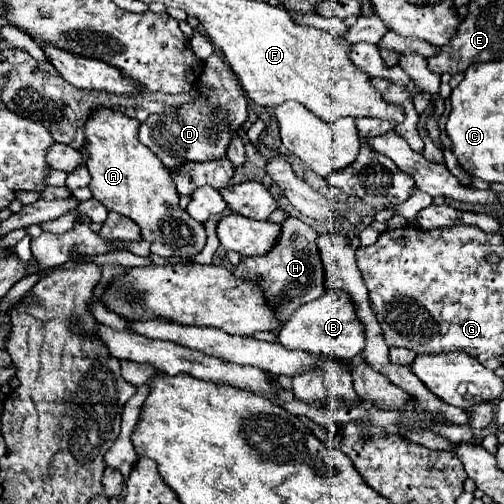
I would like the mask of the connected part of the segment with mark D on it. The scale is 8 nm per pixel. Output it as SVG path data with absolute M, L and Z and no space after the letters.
M212 53L200 77L200 83L212 87L202 91L210 103L206 105L184 105L182 109L166 109L160 115L150 115L138 127L138 141L144 143L166 167L174 167L186 161L210 161L226 155L226 145L230 143L230 133L246 121L246 95L224 59Z

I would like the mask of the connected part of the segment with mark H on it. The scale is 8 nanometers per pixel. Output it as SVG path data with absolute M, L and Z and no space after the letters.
M288 215L280 223L280 227L282 231L276 239L276 245L266 255L242 257L234 269L234 275L256 283L262 289L266 305L274 311L276 319L280 323L286 323L288 317L300 305L312 299L318 299L328 289L326 289L326 275L324 275L324 265L320 259L320 249L316 243L320 235L310 225L300 221L296 215Z

